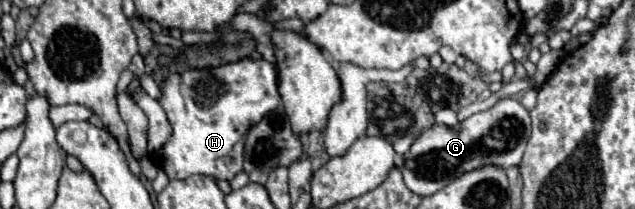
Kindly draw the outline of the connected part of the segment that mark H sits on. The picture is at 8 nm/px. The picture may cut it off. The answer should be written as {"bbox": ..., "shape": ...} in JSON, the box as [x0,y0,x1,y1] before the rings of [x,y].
{"bbox":[158,59,280,181],"shape":[[[242,59],[210,71],[188,69],[182,75],[170,75],[160,89],[162,99],[158,101],[166,107],[174,129],[160,161],[170,179],[186,179],[200,173],[232,181],[242,171],[242,149],[248,129],[280,105],[278,69],[264,59]]]}

